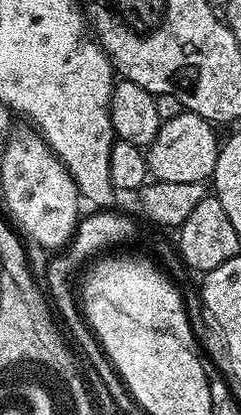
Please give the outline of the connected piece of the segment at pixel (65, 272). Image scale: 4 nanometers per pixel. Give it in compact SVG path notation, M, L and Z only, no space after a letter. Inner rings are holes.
M90 210L90 213L83 215L79 219L78 224L74 227L74 233L69 242L66 243L65 248L55 251L54 256L46 264L46 284L44 280L44 288L48 293L49 303L52 305L53 311L58 312L62 315L62 320L66 323L66 328L70 331L68 333L69 339L82 347L82 352L87 356L88 359L94 363L94 368L98 371L98 376L102 379L102 384L107 388L108 391L114 395L114 398L121 398L123 394L126 393L126 385L122 383L122 375L114 369L114 365L111 364L110 359L106 357L105 352L102 350L102 344L99 342L98 337L95 336L94 331L90 329L90 325L86 323L86 317L82 315L80 311L80 300L76 295L76 276L74 280L74 271L77 270L78 264L81 266L89 265L91 262L107 255L113 253L115 250L122 250L125 244L130 244L138 236L138 224L130 216L125 216L122 212L114 212L115 210Z

